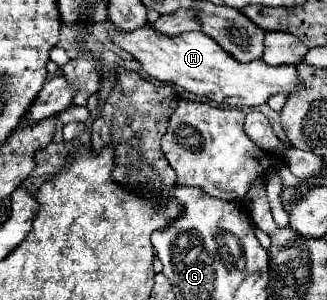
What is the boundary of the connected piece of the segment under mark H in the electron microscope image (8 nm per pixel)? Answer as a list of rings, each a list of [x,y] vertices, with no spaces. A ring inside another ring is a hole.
[[[151,22],[145,26],[123,32],[117,28],[109,28],[111,42],[129,52],[141,68],[155,80],[161,80],[165,84],[181,86],[201,98],[207,98],[221,106],[231,106],[231,102],[237,106],[259,106],[267,102],[267,98],[275,92],[289,94],[291,90],[299,90],[299,78],[295,66],[269,66],[263,60],[253,60],[249,64],[237,62],[233,56],[229,56],[215,40],[211,40],[203,32],[183,32],[179,36],[163,36],[153,28]]]

